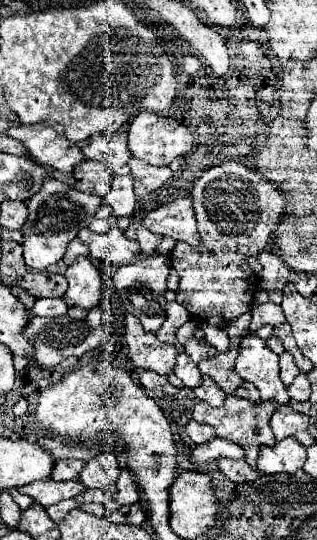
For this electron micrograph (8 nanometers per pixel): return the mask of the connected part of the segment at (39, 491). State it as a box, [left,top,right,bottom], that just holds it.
[18,479,84,507]

